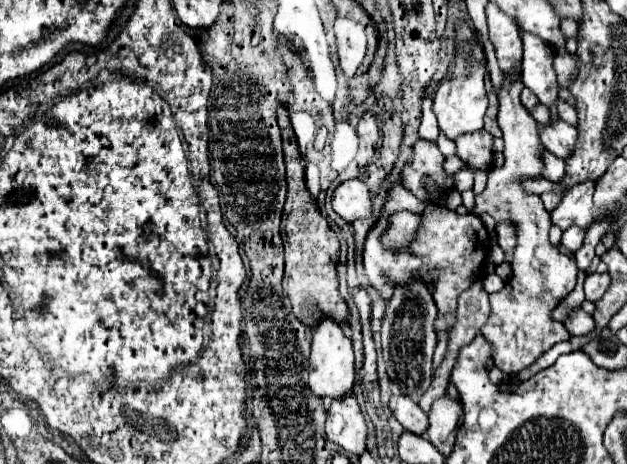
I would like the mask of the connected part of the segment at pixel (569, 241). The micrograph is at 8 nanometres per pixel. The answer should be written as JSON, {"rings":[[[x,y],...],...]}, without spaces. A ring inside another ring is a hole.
{"rings":[[[570,226],[570,228],[564,230],[564,234],[562,234],[562,246],[564,246],[568,252],[576,252],[576,250],[584,244],[584,236],[586,236],[586,230],[582,230],[580,226]]]}

